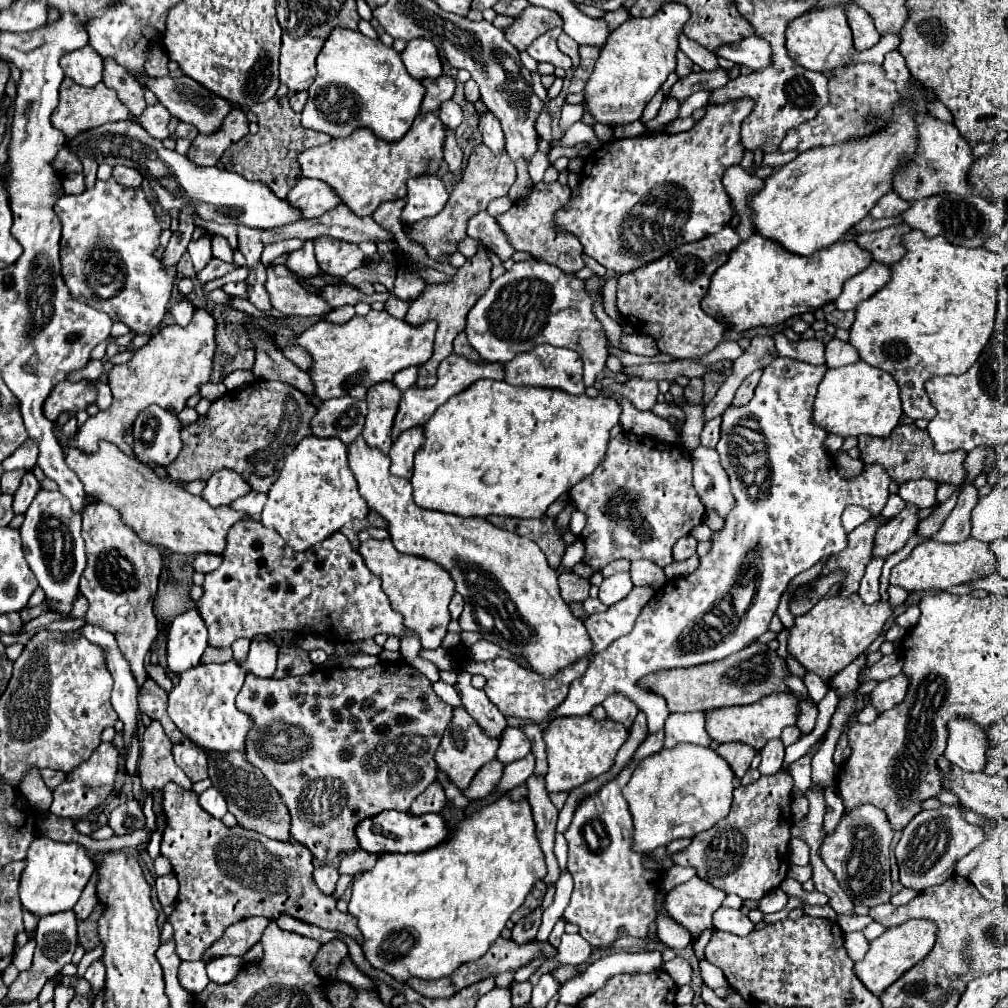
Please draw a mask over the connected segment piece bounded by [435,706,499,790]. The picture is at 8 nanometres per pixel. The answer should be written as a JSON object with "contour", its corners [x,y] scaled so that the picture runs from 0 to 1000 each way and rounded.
{"contour":[[[455,700],[455,702],[449,702],[449,712],[447,712],[445,720],[441,722],[441,728],[438,732],[438,740],[432,746],[432,756],[434,756],[434,762],[443,766],[443,770],[453,778],[453,782],[459,784],[465,780],[467,772],[473,768],[473,764],[477,760],[491,754],[493,740],[495,740],[495,734],[485,732],[473,720],[473,716],[469,716],[469,712],[465,712],[465,706],[459,700]]]}

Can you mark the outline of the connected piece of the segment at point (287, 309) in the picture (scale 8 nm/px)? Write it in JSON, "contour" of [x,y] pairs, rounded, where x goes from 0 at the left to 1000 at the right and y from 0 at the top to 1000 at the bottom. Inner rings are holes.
{"contour":[[[269,262],[265,264],[265,290],[269,292],[269,302],[283,313],[316,313],[328,310],[328,306],[318,298],[316,292],[309,292],[307,288],[297,288],[295,280],[289,276],[277,276]]]}

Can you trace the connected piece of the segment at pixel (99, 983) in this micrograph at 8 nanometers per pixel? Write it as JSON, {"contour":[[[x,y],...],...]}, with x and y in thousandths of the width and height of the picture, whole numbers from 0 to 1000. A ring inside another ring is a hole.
{"contour":[[[100,950],[94,952],[94,954],[90,954],[90,958],[86,960],[86,964],[84,964],[82,970],[84,970],[86,974],[90,974],[92,986],[96,986],[96,984],[104,978],[104,956],[100,954]]]}

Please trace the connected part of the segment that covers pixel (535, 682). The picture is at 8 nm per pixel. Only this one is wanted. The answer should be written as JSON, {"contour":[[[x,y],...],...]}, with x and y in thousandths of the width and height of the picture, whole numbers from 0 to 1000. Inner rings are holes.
{"contour":[[[463,653],[459,657],[459,665],[467,667],[467,669],[479,669],[483,673],[481,687],[483,687],[485,694],[501,710],[513,710],[513,712],[519,712],[519,714],[529,714],[535,720],[545,714],[545,704],[549,704],[549,700],[555,700],[561,694],[561,688],[564,687],[564,679],[570,673],[578,671],[580,665],[582,665],[582,661],[584,661],[584,655],[578,653],[578,655],[570,657],[568,661],[564,661],[564,665],[561,663],[551,673],[543,675],[543,673],[535,671],[529,665],[521,665],[521,663],[513,661],[513,657],[503,655],[503,653],[491,653],[491,655],[485,655],[485,657],[471,657],[471,655]]]}

